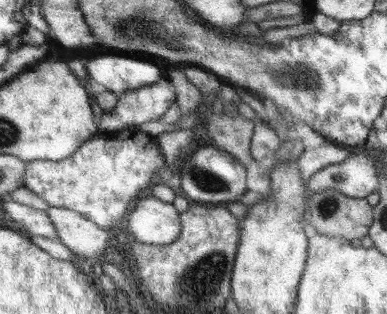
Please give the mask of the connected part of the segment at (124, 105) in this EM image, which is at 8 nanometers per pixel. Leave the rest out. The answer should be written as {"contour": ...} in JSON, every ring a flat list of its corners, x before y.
{"contour":[[155,82,119,95,110,116,102,114,101,131,128,127,138,128,143,123,159,119,176,101,174,88,167,83]]}

